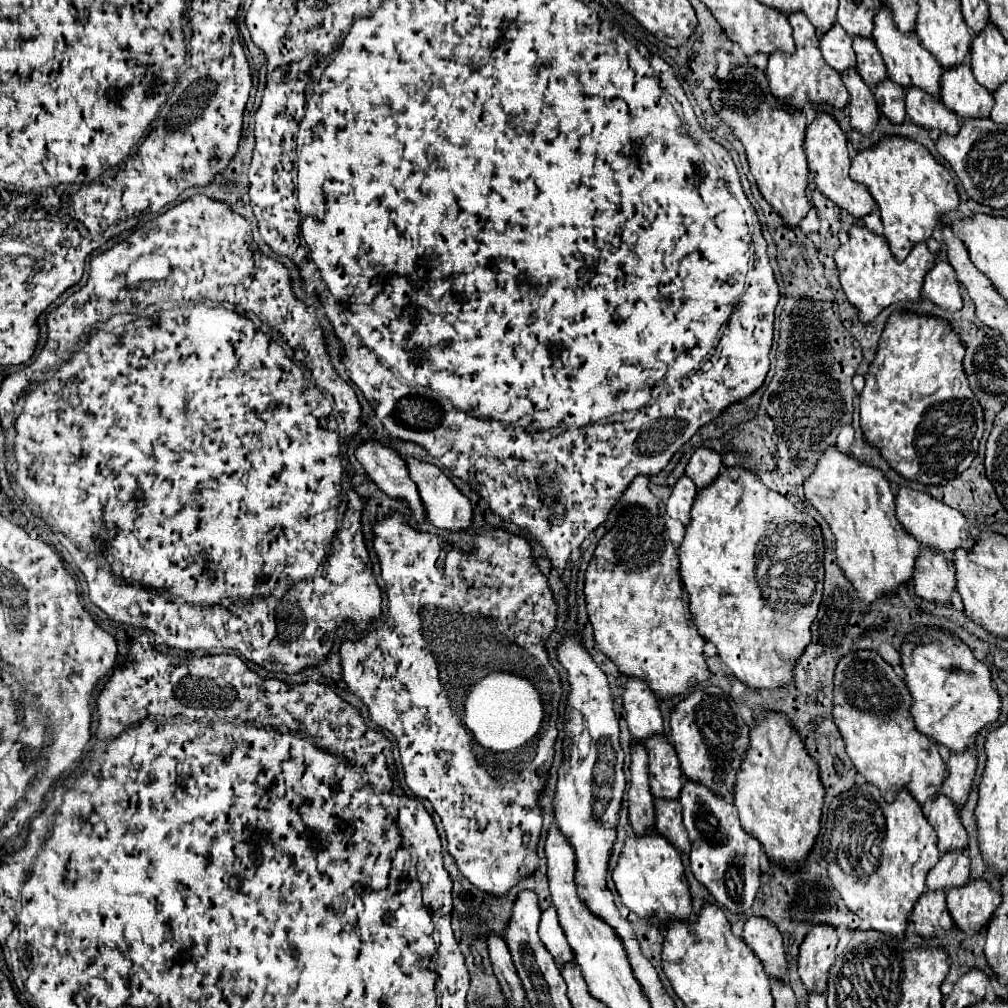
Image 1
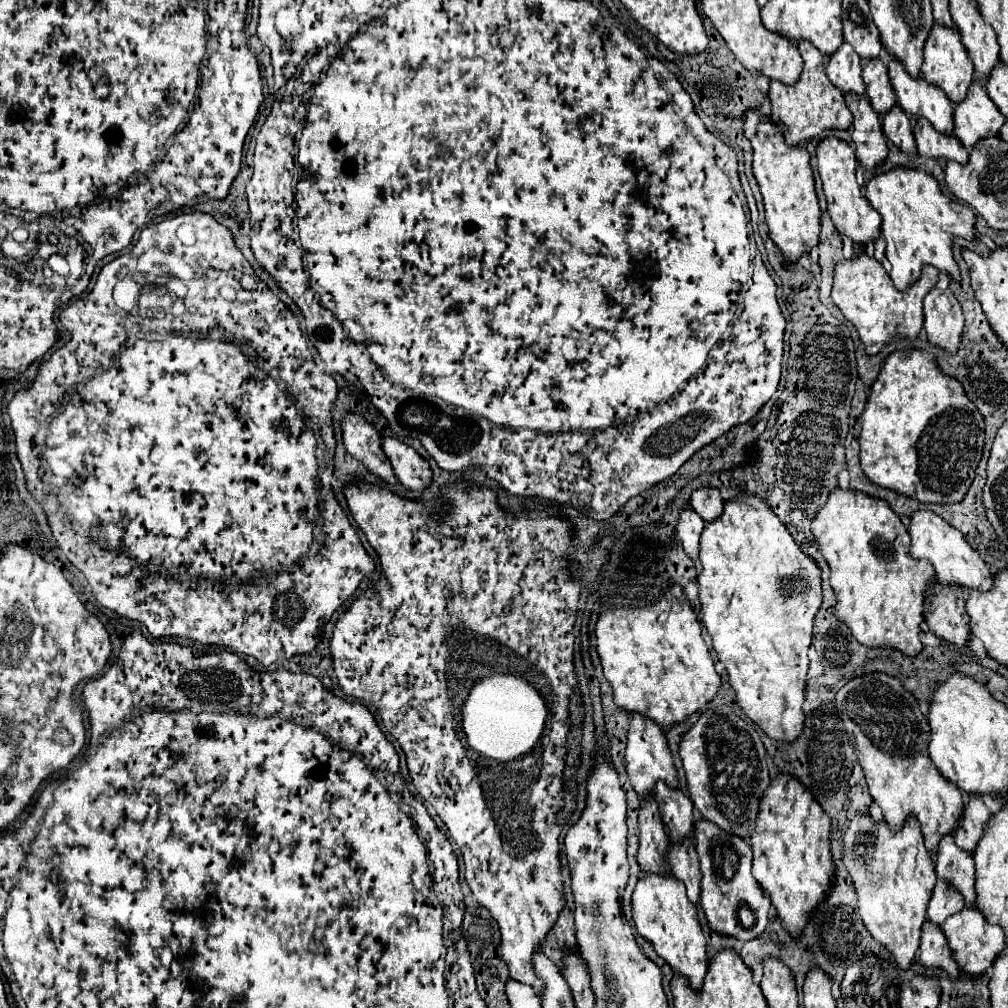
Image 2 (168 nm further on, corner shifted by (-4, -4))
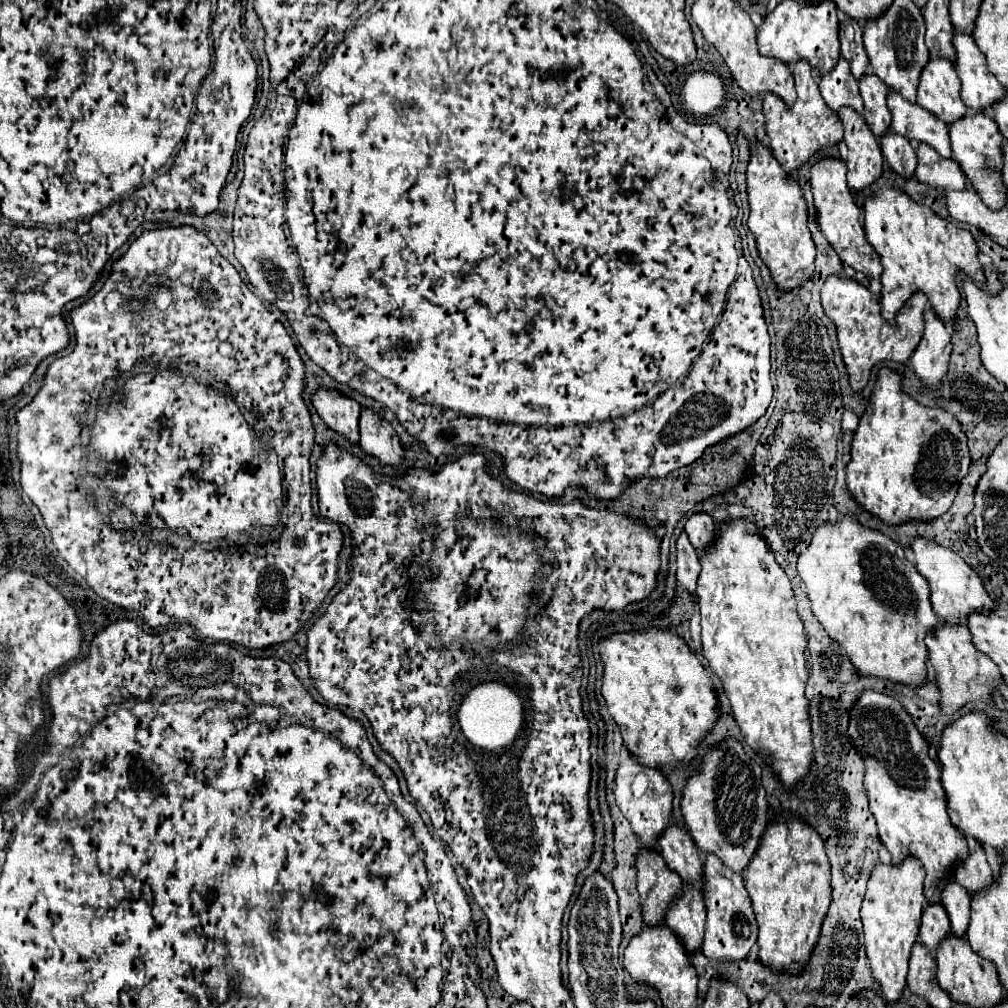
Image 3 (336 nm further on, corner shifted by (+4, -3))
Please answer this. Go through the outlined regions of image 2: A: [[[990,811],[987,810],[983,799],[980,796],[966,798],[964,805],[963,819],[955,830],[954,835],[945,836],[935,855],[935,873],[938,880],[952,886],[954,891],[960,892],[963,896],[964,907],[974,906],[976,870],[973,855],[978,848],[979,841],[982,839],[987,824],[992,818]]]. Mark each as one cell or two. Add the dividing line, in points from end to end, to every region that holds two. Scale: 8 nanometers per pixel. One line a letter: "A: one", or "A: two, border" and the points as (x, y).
A: two, border (953, 835), (954, 841), (972, 855)

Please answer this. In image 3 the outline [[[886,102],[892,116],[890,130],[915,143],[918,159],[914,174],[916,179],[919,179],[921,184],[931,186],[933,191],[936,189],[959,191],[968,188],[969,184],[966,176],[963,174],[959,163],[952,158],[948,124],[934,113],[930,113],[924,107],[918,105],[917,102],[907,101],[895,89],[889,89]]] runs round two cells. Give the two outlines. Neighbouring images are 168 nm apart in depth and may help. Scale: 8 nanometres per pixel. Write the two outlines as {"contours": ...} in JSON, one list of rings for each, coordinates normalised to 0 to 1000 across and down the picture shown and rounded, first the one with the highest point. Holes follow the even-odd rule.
{"contours":[[[[882,88],[879,101],[885,115],[883,129],[906,142],[921,142],[935,156],[944,157],[940,123],[938,120],[910,101],[900,100],[888,88]]],[[[909,141],[908,147],[911,162],[907,175],[914,183],[924,185],[926,189],[951,189],[961,186],[951,162],[945,157],[935,156],[921,142]]]]}

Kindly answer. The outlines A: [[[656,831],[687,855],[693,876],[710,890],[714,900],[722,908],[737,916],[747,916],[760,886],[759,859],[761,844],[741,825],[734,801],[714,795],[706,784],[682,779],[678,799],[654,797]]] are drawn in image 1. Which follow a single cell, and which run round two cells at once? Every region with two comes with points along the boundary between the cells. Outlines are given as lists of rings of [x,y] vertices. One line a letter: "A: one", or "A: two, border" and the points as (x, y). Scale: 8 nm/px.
A: two, border (678, 798), (681, 807), (682, 823), (689, 843), (689, 850), (685, 854)

